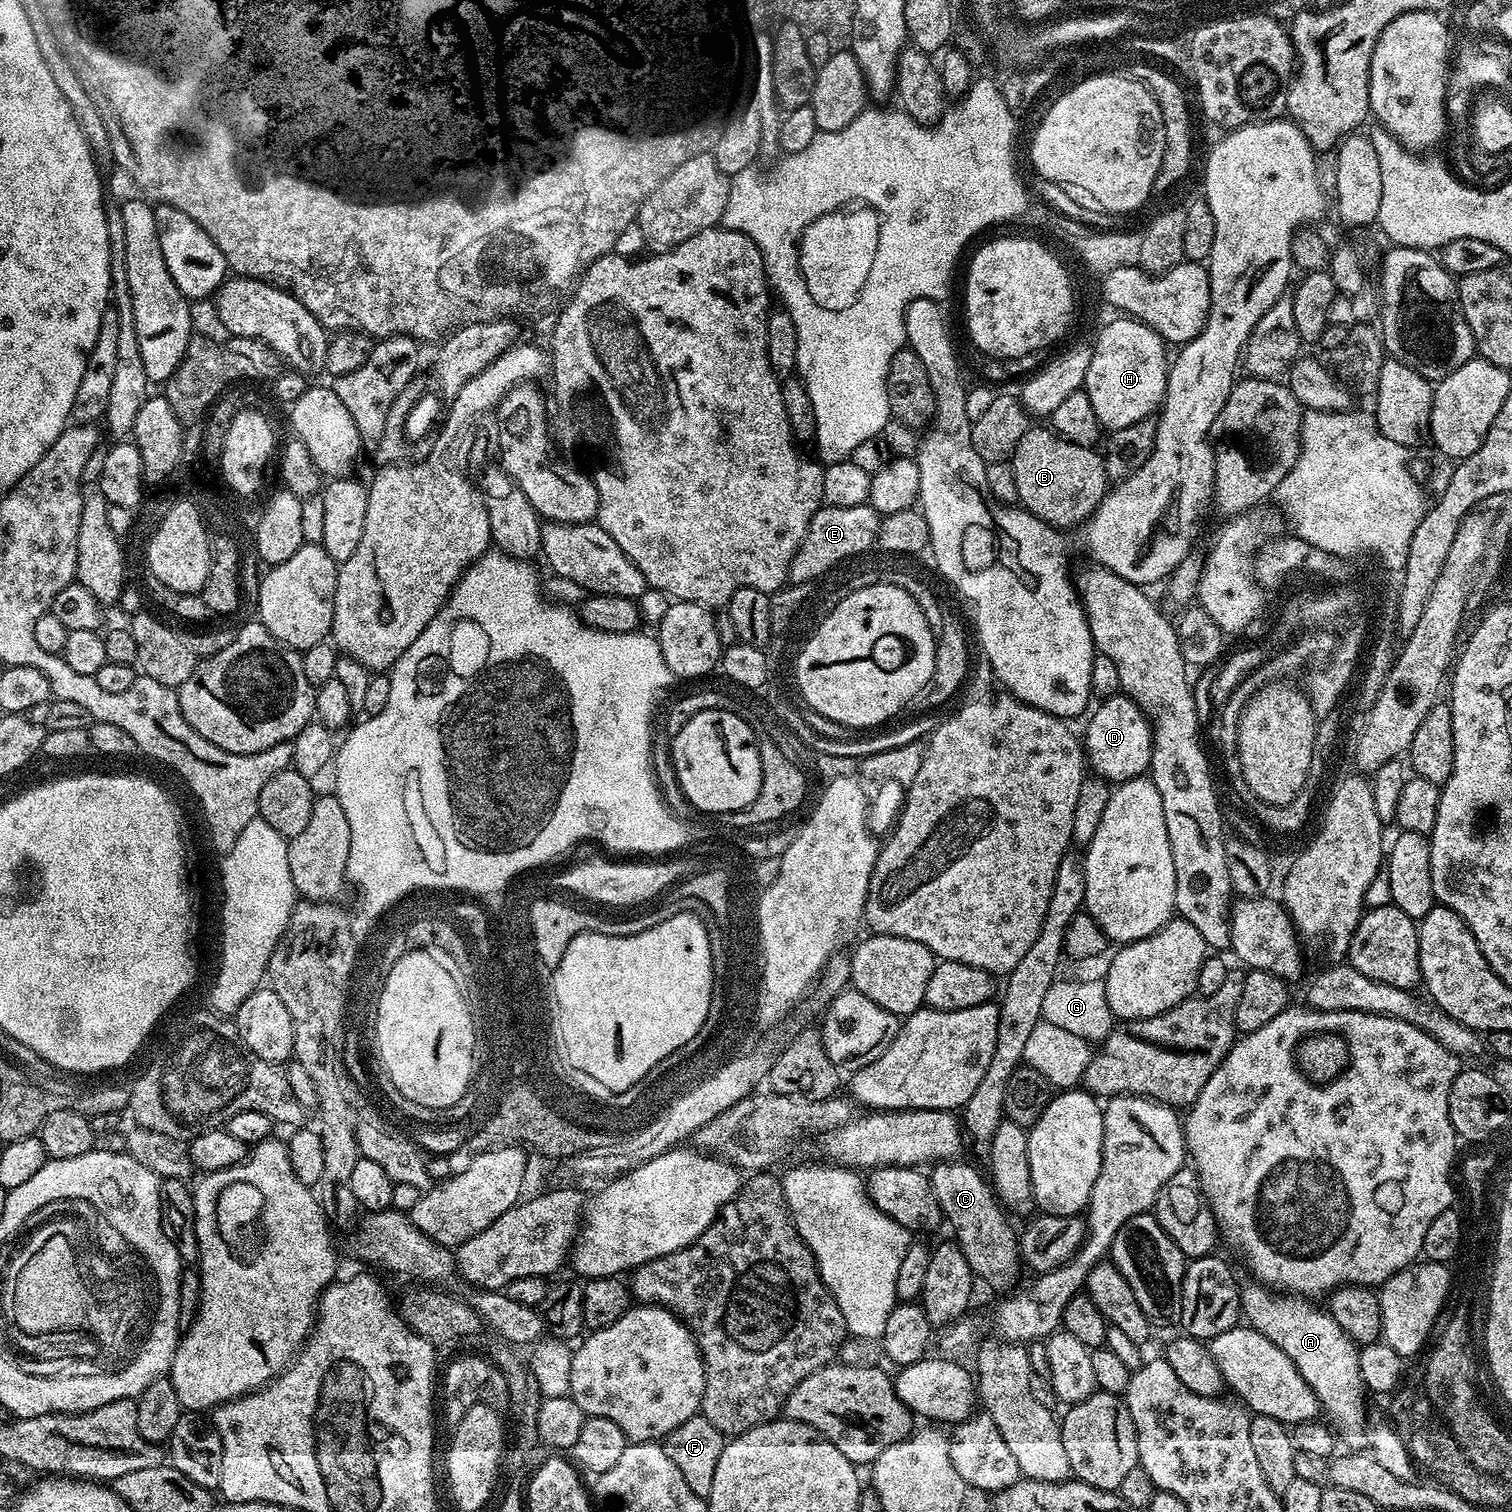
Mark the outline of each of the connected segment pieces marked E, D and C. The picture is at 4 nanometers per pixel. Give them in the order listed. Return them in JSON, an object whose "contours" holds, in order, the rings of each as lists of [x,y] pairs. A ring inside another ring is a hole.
{"contours":[[[[871,504],[858,506],[822,506],[810,518],[810,526],[806,530],[800,548],[794,554],[792,565],[788,568],[788,579],[792,584],[807,585],[808,580],[816,580],[823,572],[831,570],[835,564],[843,560],[863,557],[877,543],[881,515],[872,509]]],[[[1123,694],[1095,706],[1096,713],[1089,718],[1084,736],[1082,732],[1082,747],[1091,771],[1113,785],[1143,777],[1152,762],[1152,726],[1144,709]]],[[[961,1159],[941,1161],[931,1167],[928,1177],[935,1200],[946,1224],[950,1224],[955,1243],[966,1257],[973,1275],[994,1290],[1009,1291],[1016,1283],[1020,1259],[1019,1235],[1010,1226],[1003,1207],[995,1198],[991,1183]]]]}

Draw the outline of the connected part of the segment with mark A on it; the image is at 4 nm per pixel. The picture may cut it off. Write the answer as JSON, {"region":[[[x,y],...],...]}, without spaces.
{"region":[[[1259,1283],[1244,1284],[1240,1289],[1240,1310],[1247,1327],[1258,1330],[1278,1346],[1294,1362],[1298,1374],[1306,1378],[1306,1386],[1316,1396],[1323,1415],[1333,1420],[1339,1435],[1363,1437],[1364,1396],[1366,1389],[1360,1373],[1360,1351],[1357,1345],[1334,1322],[1323,1307],[1315,1308],[1311,1299],[1295,1294],[1274,1294],[1273,1289]]]}

